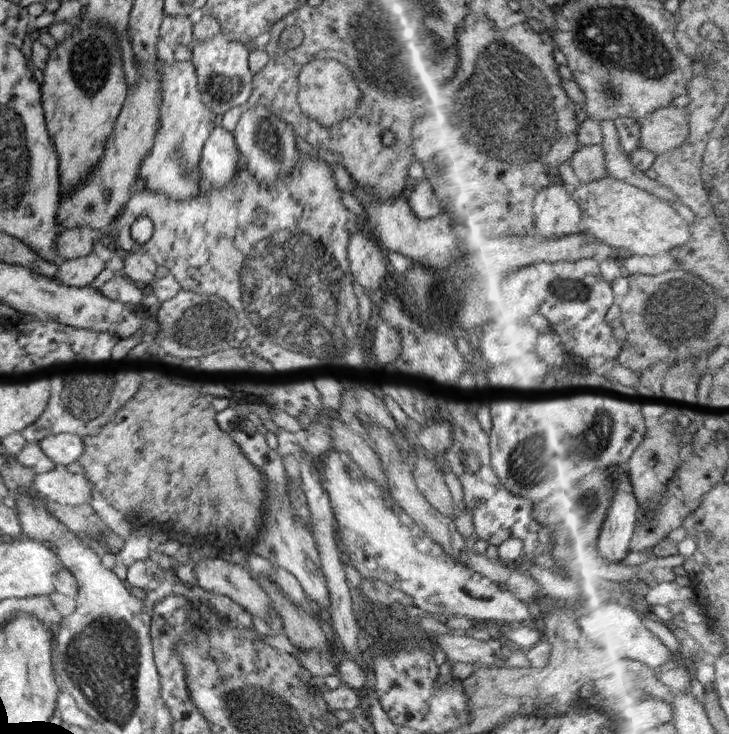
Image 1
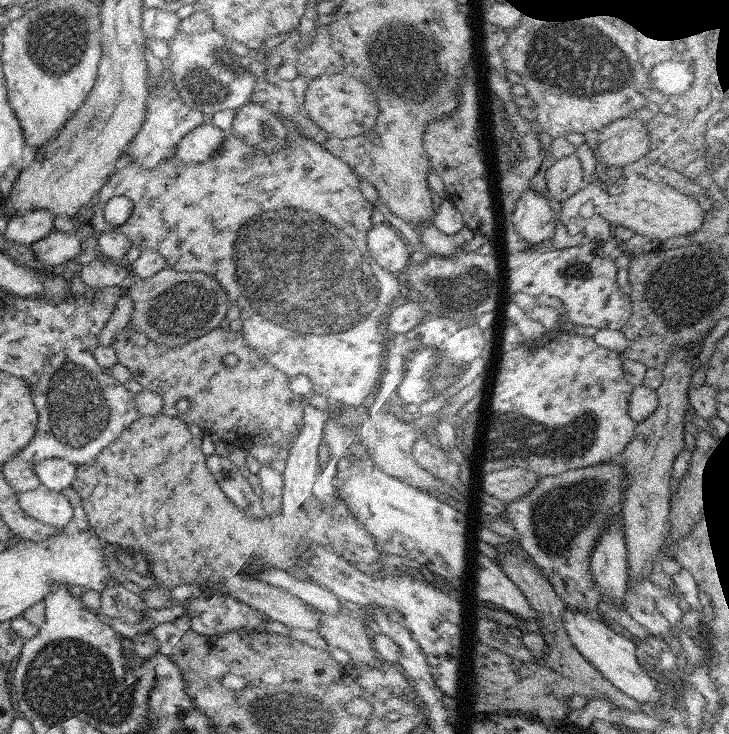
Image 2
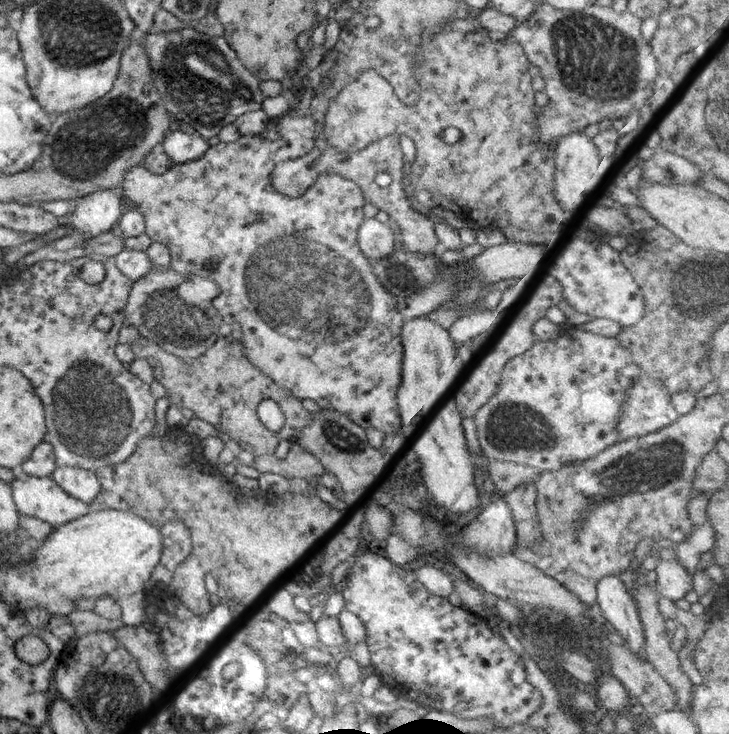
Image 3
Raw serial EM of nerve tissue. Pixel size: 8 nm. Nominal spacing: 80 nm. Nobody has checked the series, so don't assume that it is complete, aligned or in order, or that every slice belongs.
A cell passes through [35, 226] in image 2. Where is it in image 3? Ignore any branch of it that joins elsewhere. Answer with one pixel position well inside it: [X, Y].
[31, 219]

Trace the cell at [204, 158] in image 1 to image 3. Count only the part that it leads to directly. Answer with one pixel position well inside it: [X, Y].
[180, 148]

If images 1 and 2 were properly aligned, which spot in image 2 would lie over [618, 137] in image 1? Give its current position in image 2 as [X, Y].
[585, 148]

